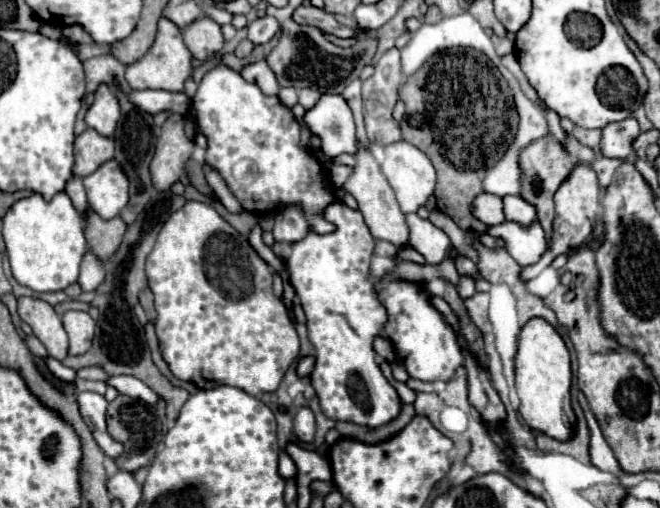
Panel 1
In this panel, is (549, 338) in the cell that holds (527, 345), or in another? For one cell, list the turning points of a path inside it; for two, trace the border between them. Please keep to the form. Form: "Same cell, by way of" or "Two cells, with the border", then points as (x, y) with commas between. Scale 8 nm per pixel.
Same cell, by way of (538, 341)

